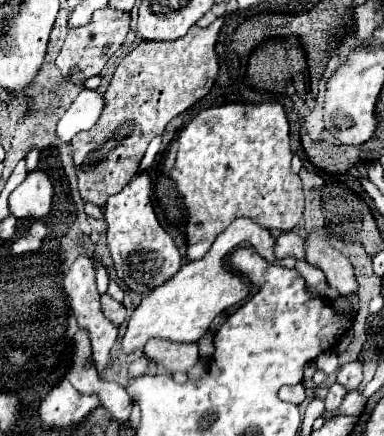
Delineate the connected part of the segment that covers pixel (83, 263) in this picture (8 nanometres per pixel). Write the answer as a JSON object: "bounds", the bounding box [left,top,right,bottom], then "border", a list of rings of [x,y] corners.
{"bounds":[63,256,117,376],"border":[[[79,256],[73,266],[69,268],[69,272],[65,274],[65,282],[63,282],[63,288],[67,292],[67,298],[69,298],[69,304],[71,304],[71,310],[77,318],[77,324],[79,328],[85,328],[89,330],[91,334],[91,342],[93,342],[93,360],[95,360],[95,368],[97,368],[97,374],[103,376],[105,370],[111,366],[111,348],[117,340],[117,328],[105,318],[105,314],[101,312],[101,304],[99,304],[99,292],[97,292],[97,286],[95,286],[95,266],[91,262],[89,256]]]}

